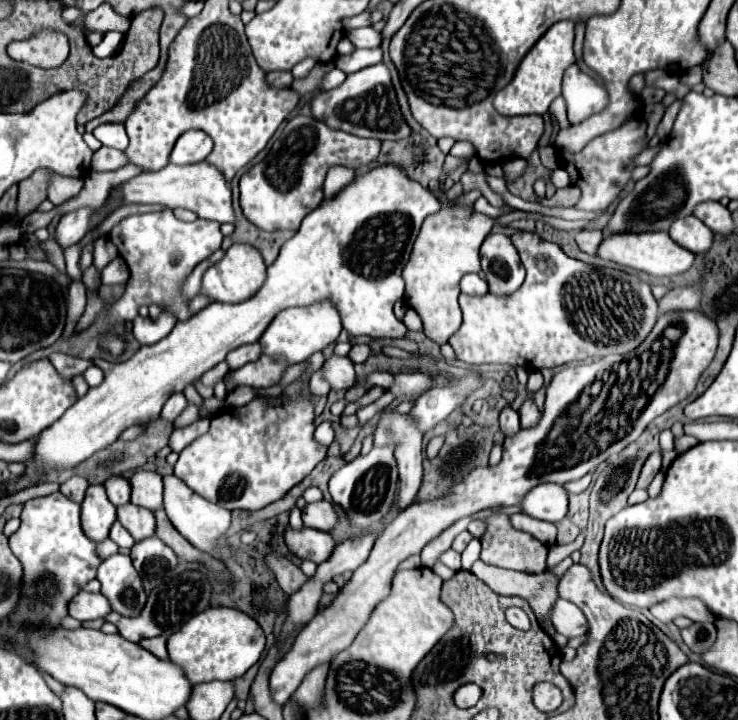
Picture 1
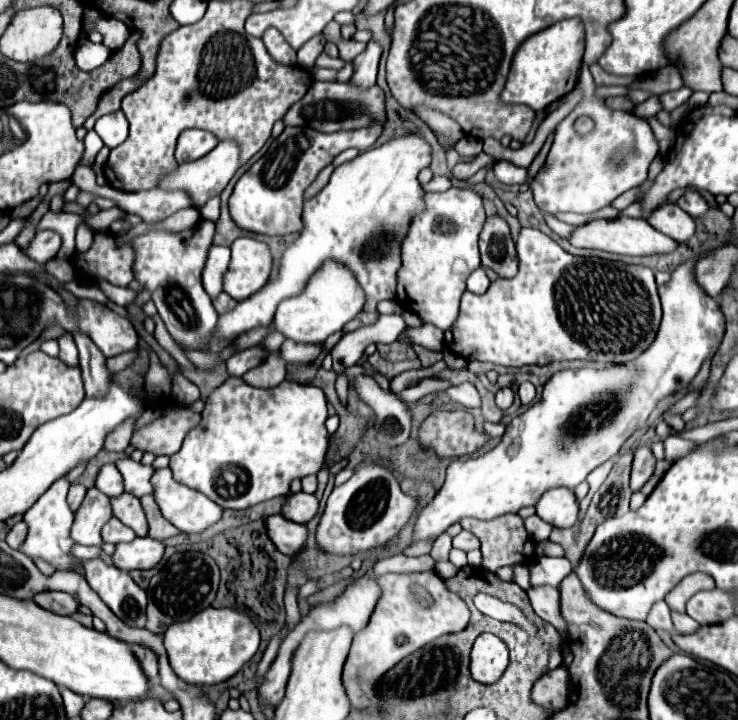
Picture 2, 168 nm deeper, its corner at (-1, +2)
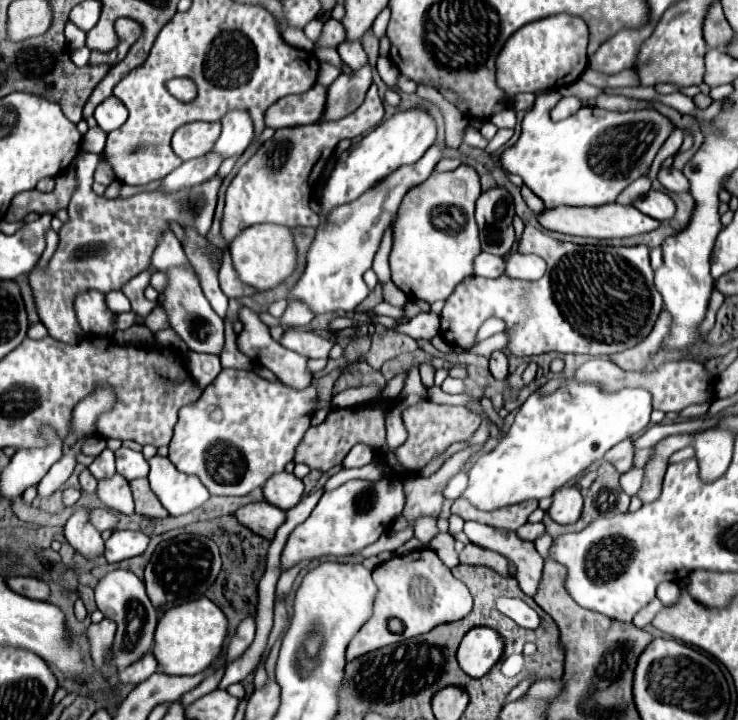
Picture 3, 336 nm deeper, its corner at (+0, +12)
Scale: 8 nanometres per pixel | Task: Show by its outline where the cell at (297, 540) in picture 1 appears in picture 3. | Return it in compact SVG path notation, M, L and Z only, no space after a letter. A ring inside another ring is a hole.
M267 502L247 504L245 508L239 508L235 516L241 524L245 524L247 528L251 528L253 532L257 532L267 540L273 540L281 524L287 520L287 514L281 508L271 506Z

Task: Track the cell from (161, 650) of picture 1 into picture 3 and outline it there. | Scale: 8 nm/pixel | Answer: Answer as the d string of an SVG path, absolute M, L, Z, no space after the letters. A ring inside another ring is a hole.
M147 652L141 660L137 660L135 664L127 666L125 670L119 672L119 680L121 682L131 682L131 684L139 684L143 680L147 680L153 672L157 670L157 660L153 656L153 652Z

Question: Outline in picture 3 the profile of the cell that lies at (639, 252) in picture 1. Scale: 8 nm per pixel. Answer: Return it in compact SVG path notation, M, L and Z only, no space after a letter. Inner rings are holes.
M603 204L597 208L553 208L539 214L539 224L547 230L571 234L571 236L591 236L591 238L629 238L647 234L651 230L657 230L661 226L659 220L645 216L633 206L621 206L621 204Z

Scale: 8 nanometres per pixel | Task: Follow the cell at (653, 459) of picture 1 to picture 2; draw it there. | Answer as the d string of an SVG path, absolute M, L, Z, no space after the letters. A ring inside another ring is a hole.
M638 446L632 450L632 454L634 454L634 460L632 460L632 472L630 472L630 486L632 486L632 492L636 492L652 476L656 458L652 456L648 446Z

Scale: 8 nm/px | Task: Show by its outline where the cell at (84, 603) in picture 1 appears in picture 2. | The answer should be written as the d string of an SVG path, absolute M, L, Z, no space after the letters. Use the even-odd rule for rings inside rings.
M40 592L32 600L44 610L50 610L60 616L70 616L78 610L78 602L70 594L64 594L64 592Z

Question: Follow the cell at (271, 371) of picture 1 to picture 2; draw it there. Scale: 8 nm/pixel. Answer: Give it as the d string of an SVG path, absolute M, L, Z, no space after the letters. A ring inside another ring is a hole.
M286 340L282 344L280 352L282 352L282 358L286 360L286 364L290 364L290 362L314 362L322 352L322 344L302 344L302 342Z

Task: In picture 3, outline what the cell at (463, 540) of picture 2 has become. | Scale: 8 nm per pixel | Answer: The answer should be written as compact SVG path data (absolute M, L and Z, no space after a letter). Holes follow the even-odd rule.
M465 522L463 532L473 544L511 558L517 566L515 578L519 582L519 588L531 598L537 594L541 576L543 576L543 558L535 550L533 542L525 542L513 532L483 526L479 522Z

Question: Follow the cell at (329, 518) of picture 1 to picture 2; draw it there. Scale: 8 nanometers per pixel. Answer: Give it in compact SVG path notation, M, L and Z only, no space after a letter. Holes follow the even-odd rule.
M306 492L288 494L282 504L282 516L298 524L310 522L316 516L316 512L318 512L318 500L314 494Z

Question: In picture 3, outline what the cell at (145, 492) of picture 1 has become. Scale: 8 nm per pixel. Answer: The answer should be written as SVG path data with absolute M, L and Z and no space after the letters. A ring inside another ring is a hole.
M119 448L115 452L117 458L117 472L127 478L127 480L135 480L135 478L147 478L149 474L149 464L143 458L141 452L133 452L129 448Z

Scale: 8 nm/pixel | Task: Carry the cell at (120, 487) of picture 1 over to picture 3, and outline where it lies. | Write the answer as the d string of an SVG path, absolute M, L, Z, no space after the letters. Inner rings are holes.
M105 448L89 466L89 472L97 478L97 480L105 480L105 478L113 478L115 476L115 454Z

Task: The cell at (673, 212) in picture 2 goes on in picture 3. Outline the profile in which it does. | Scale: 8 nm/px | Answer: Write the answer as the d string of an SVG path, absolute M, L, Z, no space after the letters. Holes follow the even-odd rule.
M649 190L647 194L643 194L641 198L637 198L633 202L633 206L637 210L641 210L643 214L647 214L655 220L661 220L661 222L671 220L675 216L675 210L677 210L673 198L665 192L657 192L657 190Z

